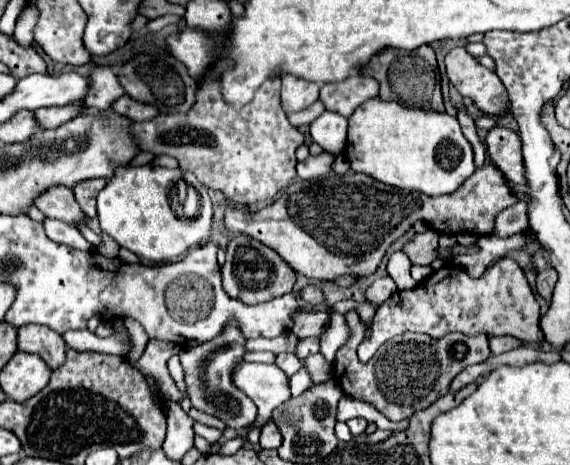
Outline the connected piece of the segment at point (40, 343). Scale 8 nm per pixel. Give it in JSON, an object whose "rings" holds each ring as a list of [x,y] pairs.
{"rings":[[[25,326],[19,330],[19,350],[43,358],[43,362],[57,370],[65,362],[65,340],[61,334],[47,330],[47,326]]]}

